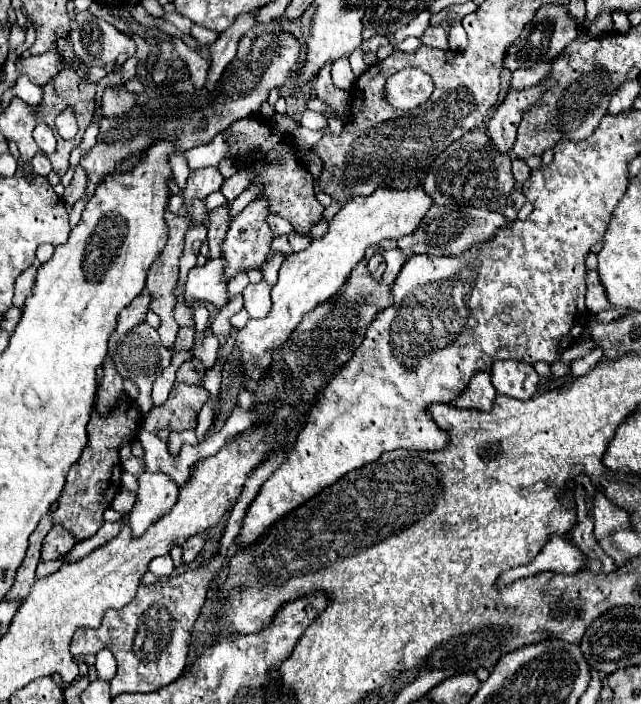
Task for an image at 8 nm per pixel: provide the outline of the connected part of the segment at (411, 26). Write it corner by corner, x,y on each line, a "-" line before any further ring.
427,10
421,11
406,27
396,29
394,32
395,39
402,41
410,36
421,37
430,25
431,16

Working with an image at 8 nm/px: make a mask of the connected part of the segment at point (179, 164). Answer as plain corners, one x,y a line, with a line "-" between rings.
184,153
170,155
170,163
172,163
172,171
174,171
174,179
176,179
176,183
184,189
186,179
188,179
188,173
190,173
190,169
188,169
188,165
186,165
186,157
184,157

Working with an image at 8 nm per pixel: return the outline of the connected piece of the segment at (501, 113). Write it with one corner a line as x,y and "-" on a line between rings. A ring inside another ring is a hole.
542,81
538,85
532,85
530,89
510,89
502,105
494,111
492,119
488,121
488,135
494,141
498,151
510,151
516,141
516,129
522,121
522,115
526,109
538,103
542,99
542,93
546,93
548,81

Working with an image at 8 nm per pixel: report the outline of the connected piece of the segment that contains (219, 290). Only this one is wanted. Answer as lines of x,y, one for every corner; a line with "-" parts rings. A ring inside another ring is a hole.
212,259
202,267
194,267
188,273
186,281
186,305
190,305
194,299
206,299
214,303
216,307
224,307
228,303
228,289
222,277
224,263
222,259

